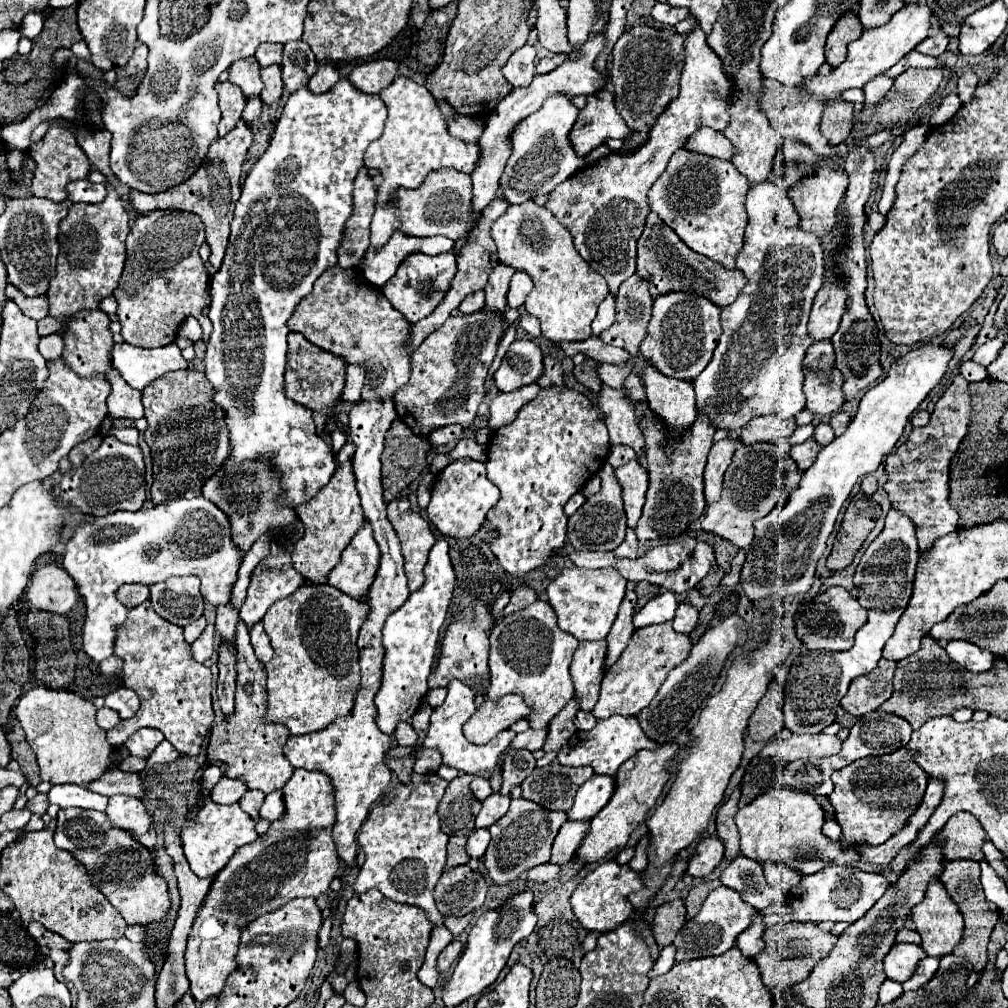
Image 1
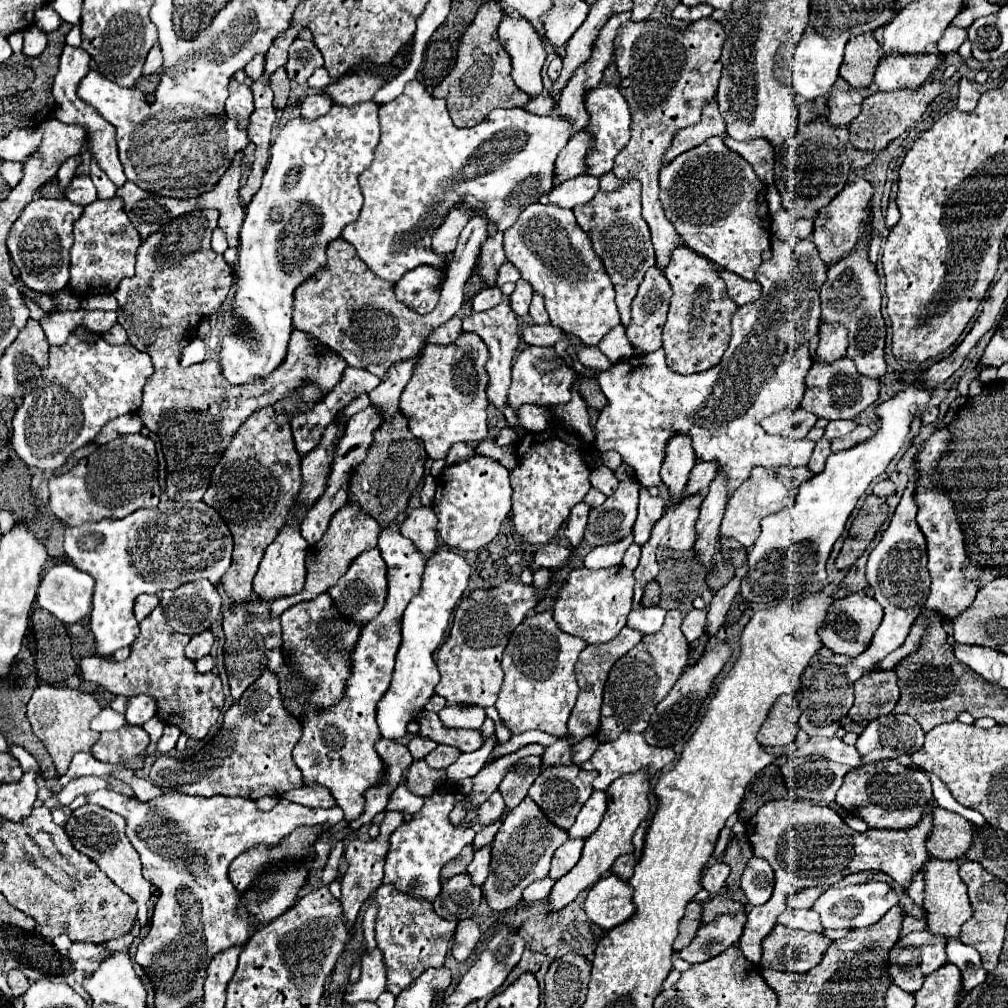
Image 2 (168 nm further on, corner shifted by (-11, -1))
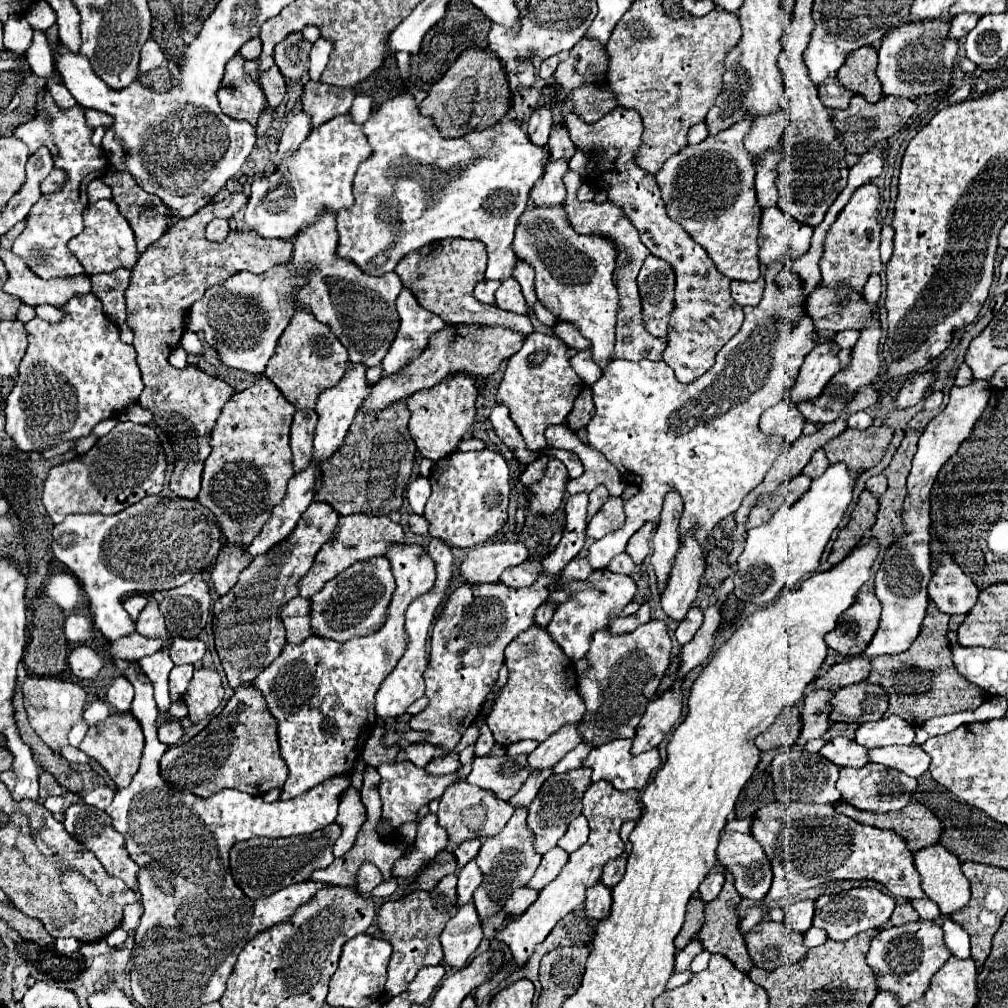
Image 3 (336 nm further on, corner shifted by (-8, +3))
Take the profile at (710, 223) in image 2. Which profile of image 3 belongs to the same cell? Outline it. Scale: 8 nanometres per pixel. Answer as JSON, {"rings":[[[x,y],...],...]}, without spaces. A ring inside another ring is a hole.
{"rings":[[[744,119],[728,131],[708,135],[698,145],[686,145],[672,155],[656,175],[668,217],[680,223],[686,233],[706,249],[722,275],[738,281],[756,281],[760,277],[756,237],[762,207],[756,201],[756,171],[742,145],[750,123],[752,119]]]}

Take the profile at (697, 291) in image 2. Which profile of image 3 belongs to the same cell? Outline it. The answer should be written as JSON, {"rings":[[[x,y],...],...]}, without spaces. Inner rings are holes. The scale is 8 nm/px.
{"rings":[[[618,107],[612,113],[604,115],[596,125],[586,125],[584,121],[580,121],[580,117],[570,113],[566,117],[566,125],[576,147],[582,147],[586,151],[606,151],[606,161],[590,175],[596,179],[588,181],[596,187],[602,183],[610,185],[608,199],[618,203],[628,213],[628,219],[638,229],[640,239],[650,249],[650,253],[668,261],[674,269],[674,309],[668,323],[664,363],[674,369],[678,381],[692,383],[704,371],[708,371],[708,367],[714,365],[716,353],[726,345],[726,341],[734,337],[734,333],[742,325],[742,307],[736,305],[736,301],[730,297],[730,279],[722,277],[706,251],[696,245],[692,237],[688,237],[688,233],[666,215],[654,175],[644,173],[634,163],[634,153],[640,145],[642,135],[642,121],[636,111]]]}

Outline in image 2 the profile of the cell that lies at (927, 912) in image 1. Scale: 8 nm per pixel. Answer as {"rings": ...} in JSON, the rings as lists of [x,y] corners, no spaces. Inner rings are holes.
{"rings":[[[929,859],[923,867],[927,925],[929,925],[929,931],[945,937],[959,937],[961,925],[973,915],[973,909],[967,897],[967,885],[959,877],[957,869],[959,869],[959,861],[939,861],[939,859]]]}

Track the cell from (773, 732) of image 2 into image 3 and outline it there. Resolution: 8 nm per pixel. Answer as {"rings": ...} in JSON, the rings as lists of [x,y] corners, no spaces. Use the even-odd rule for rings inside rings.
{"rings":[[[796,705],[786,707],[780,711],[780,715],[776,717],[776,721],[756,737],[756,747],[760,751],[768,751],[774,747],[790,747],[792,743],[796,743],[798,735],[800,735],[800,711]]]}

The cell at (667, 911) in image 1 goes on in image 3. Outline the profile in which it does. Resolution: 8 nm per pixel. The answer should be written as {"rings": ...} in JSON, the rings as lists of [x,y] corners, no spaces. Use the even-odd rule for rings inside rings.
{"rings":[[[690,899],[688,909],[686,909],[686,921],[676,937],[676,949],[684,949],[690,939],[694,939],[704,923],[704,901],[702,899]]]}

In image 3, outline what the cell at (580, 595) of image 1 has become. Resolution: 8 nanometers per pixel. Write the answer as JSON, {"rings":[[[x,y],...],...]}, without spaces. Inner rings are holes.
{"rings":[[[600,569],[594,571],[588,579],[588,589],[584,591],[572,591],[568,595],[568,601],[556,607],[556,613],[548,625],[550,635],[556,639],[556,643],[564,649],[564,653],[576,661],[582,655],[586,655],[588,651],[588,643],[592,633],[596,633],[598,629],[608,629],[610,619],[612,617],[620,617],[618,613],[632,601],[634,593],[636,593],[636,583],[630,575],[620,575],[620,573],[612,573],[610,569]]]}

